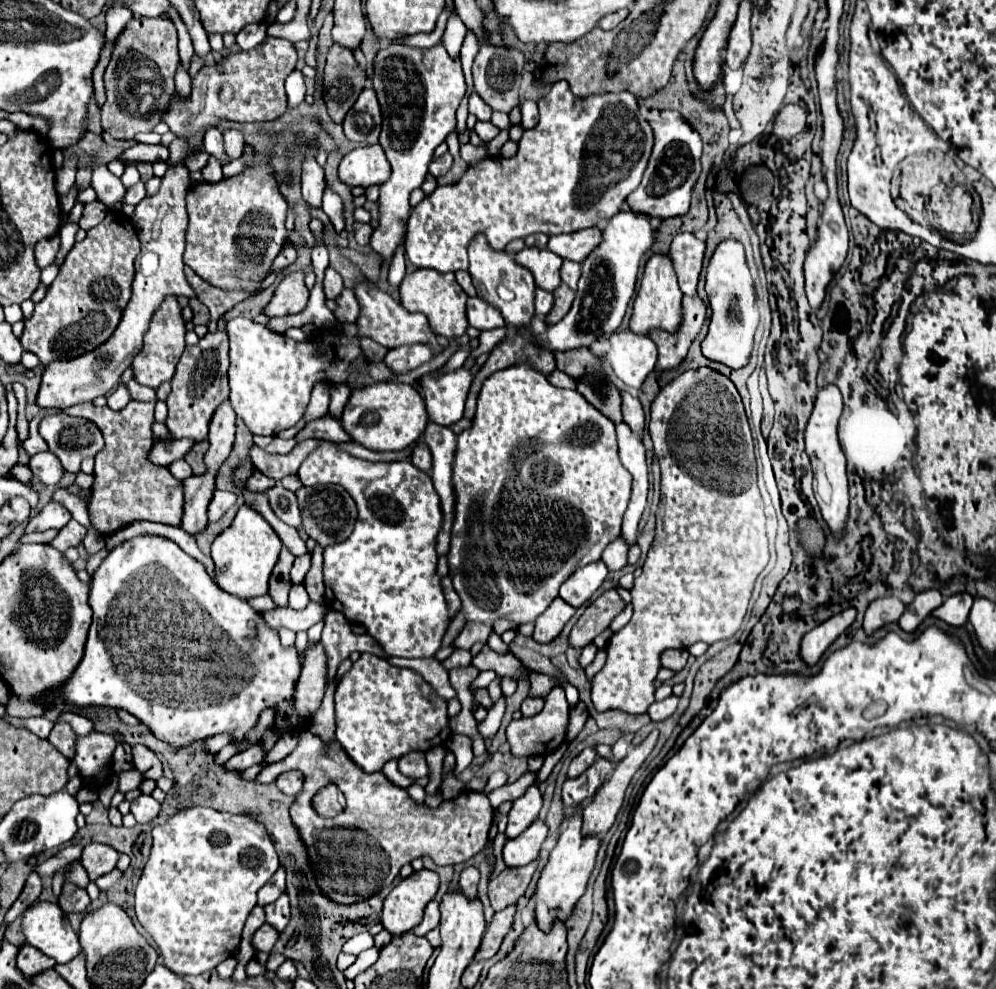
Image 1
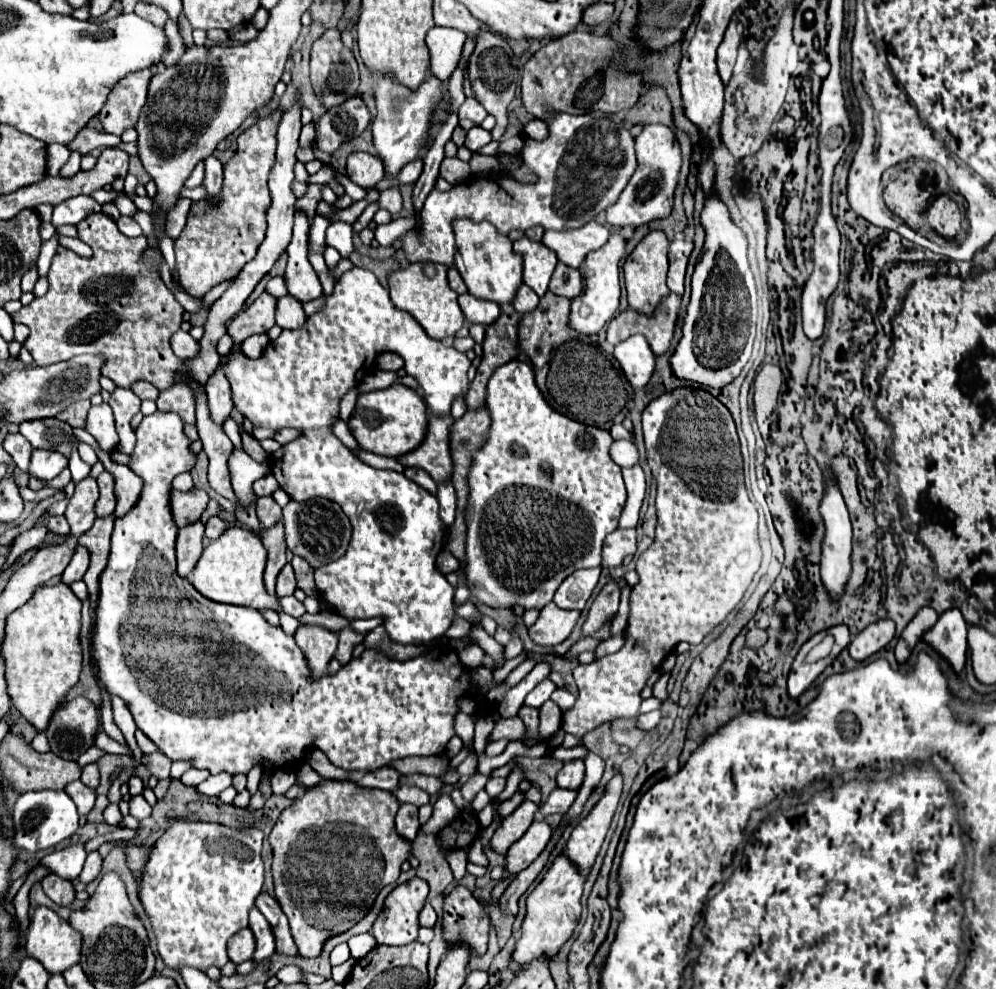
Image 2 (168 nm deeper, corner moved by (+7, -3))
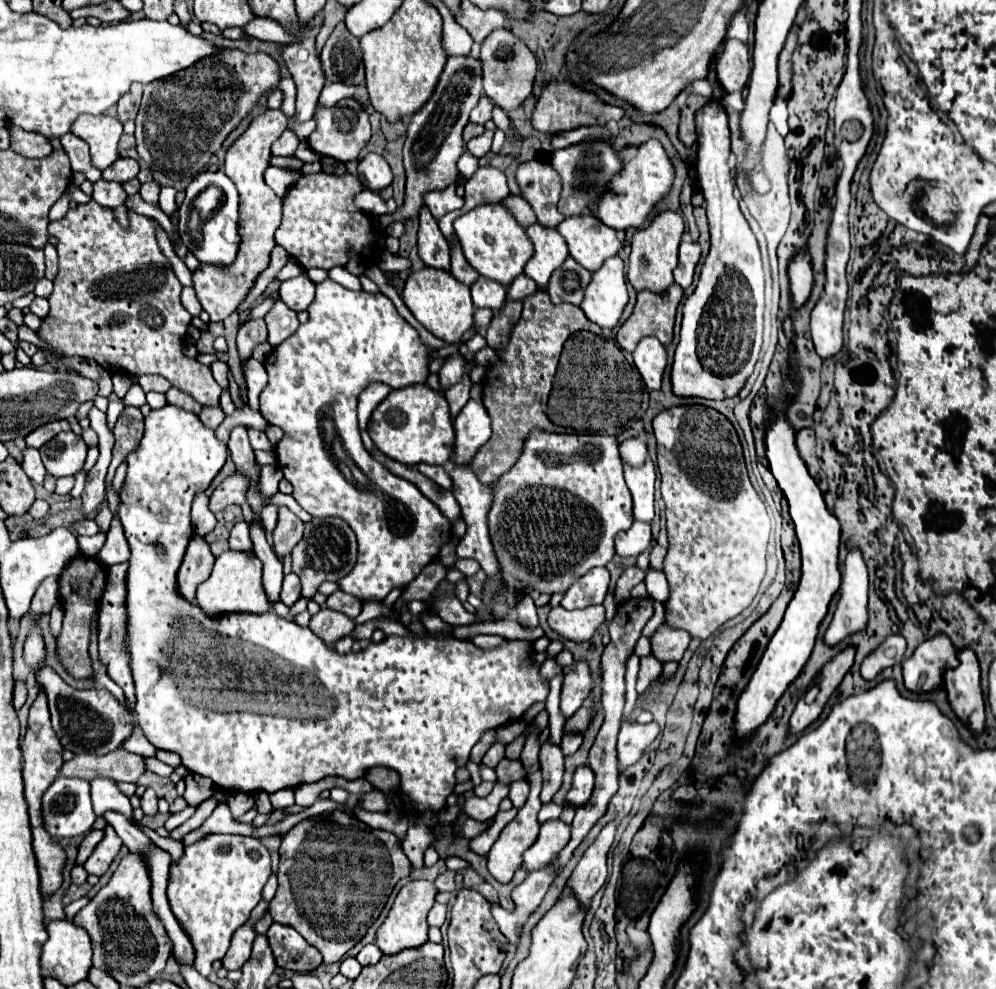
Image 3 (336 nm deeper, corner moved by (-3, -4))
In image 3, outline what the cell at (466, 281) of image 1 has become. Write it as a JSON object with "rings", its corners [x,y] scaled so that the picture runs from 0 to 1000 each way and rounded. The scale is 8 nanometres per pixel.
{"rings":[[[458,246],[458,250],[454,250],[454,268],[452,268],[452,276],[466,288],[474,288],[480,282],[480,276],[470,268],[470,264],[466,262],[462,248]]]}

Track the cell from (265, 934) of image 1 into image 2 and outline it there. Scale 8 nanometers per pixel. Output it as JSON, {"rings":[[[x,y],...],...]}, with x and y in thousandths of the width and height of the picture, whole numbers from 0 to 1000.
{"rings":[[[243,938],[229,950],[229,969],[231,973],[241,975],[251,971],[253,965],[255,965],[255,944],[251,942],[251,938]]]}

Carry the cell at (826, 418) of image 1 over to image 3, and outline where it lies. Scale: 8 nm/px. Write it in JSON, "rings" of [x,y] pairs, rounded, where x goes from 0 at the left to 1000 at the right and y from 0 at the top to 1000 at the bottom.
{"rings":[[[861,553],[853,555],[847,571],[843,573],[843,606],[837,620],[837,626],[827,642],[829,652],[843,650],[849,642],[867,636],[871,628],[871,575]]]}

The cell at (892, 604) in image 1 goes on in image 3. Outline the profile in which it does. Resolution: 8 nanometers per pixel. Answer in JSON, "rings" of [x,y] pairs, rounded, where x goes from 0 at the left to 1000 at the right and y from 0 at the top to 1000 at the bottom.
{"rings":[[[892,642],[871,664],[867,664],[863,672],[863,680],[867,687],[878,687],[886,676],[896,674],[898,670],[906,668],[910,658],[910,646],[906,642]]]}

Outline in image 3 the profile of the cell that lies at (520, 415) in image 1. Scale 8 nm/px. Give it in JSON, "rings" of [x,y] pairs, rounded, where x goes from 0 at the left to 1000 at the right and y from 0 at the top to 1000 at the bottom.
{"rings":[[[534,434],[530,438],[530,442],[526,444],[524,450],[524,458],[518,466],[518,470],[514,470],[514,474],[510,474],[510,478],[502,480],[496,488],[496,496],[494,496],[494,513],[490,517],[490,537],[494,543],[494,551],[496,551],[496,559],[500,565],[500,571],[504,575],[504,583],[514,585],[518,589],[522,589],[526,596],[530,598],[538,598],[538,600],[568,600],[572,596],[572,592],[584,583],[586,579],[590,579],[596,573],[606,573],[614,567],[614,563],[618,561],[616,557],[616,543],[618,539],[622,539],[624,535],[631,535],[637,529],[635,523],[635,501],[633,494],[629,492],[627,486],[627,474],[624,474],[624,464],[620,460],[620,442],[606,442],[606,440],[580,440],[580,438],[550,438],[544,434]]]}

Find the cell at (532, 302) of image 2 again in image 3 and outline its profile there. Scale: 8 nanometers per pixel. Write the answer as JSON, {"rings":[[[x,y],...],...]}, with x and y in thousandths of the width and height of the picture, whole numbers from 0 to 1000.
{"rings":[[[528,278],[518,280],[516,286],[510,290],[510,298],[512,298],[514,304],[524,304],[526,300],[530,300],[530,298],[534,298],[534,296],[538,296],[538,294],[540,294],[538,286],[536,286],[534,282],[530,282]]]}

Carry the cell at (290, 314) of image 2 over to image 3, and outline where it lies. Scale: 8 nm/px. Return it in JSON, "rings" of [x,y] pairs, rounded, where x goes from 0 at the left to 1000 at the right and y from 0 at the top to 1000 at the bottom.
{"rings":[[[279,304],[269,316],[267,316],[267,329],[269,329],[269,347],[273,351],[281,349],[285,343],[289,343],[301,329],[299,316],[289,312],[285,304]]]}

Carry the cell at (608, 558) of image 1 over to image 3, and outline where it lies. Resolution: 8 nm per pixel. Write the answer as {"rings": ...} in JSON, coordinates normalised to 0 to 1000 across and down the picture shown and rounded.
{"rings":[[[637,527],[637,531],[633,535],[629,535],[627,539],[618,541],[618,559],[622,563],[641,563],[643,559],[647,559],[653,553],[653,529],[643,529]]]}

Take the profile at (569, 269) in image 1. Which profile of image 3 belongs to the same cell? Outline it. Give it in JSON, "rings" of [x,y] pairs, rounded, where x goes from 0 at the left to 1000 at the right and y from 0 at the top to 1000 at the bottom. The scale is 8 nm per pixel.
{"rings":[[[574,260],[568,262],[568,266],[558,272],[550,286],[550,298],[554,306],[574,306],[582,308],[586,302],[586,292],[592,286],[594,276],[586,274],[584,268],[580,268]]]}

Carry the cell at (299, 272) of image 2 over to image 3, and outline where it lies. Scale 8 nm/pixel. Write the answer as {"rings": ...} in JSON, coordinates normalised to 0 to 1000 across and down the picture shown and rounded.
{"rings":[[[303,272],[303,276],[295,282],[289,282],[281,288],[281,302],[295,314],[305,314],[315,304],[317,286],[309,280],[309,274]]]}

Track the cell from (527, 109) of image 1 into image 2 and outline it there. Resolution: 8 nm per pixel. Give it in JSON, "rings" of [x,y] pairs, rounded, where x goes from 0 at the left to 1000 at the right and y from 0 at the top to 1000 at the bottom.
{"rings":[[[534,121],[526,127],[526,135],[534,142],[546,142],[550,138],[550,127],[544,125],[544,121]]]}

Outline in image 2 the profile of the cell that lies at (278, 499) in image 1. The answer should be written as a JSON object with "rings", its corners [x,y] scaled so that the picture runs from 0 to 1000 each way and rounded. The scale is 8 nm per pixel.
{"rings":[[[265,502],[257,508],[257,520],[259,520],[263,534],[271,534],[275,532],[275,528],[283,524],[283,514],[271,502]]]}

